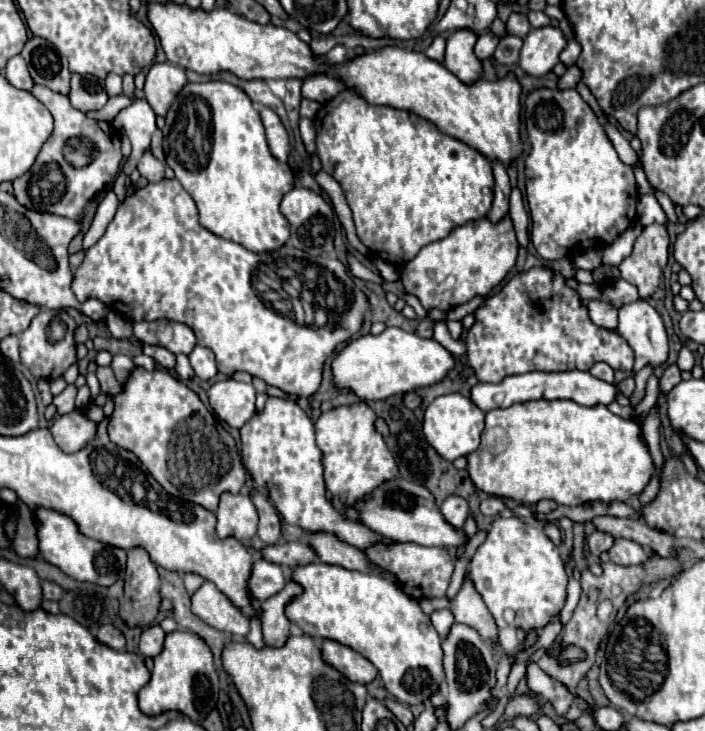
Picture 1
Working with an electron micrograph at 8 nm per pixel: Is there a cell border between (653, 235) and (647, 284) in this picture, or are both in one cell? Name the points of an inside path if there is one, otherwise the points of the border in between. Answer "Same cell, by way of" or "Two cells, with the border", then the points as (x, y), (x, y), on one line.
Same cell, by way of (647, 240), (647, 252), (644, 265), (648, 283)

